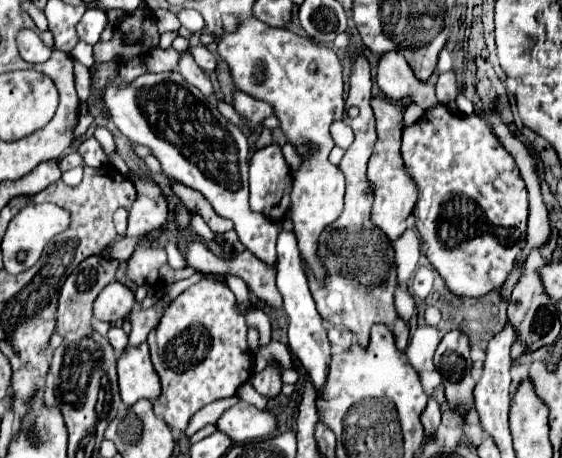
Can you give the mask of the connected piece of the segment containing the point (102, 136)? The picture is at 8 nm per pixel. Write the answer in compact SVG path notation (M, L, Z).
M97 127L95 137L97 137L97 141L99 141L99 143L103 143L101 147L105 149L105 153L107 153L107 155L111 155L111 153L115 151L115 145L113 145L113 135L109 133L109 129L105 129L105 127Z

